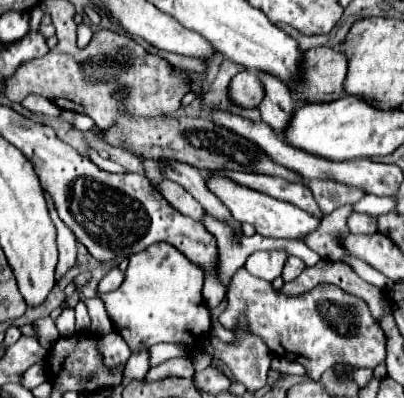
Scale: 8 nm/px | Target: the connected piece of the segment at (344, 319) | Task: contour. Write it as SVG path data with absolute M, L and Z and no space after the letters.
M241 267L229 285L229 307L219 317L219 323L233 329L237 317L243 313L249 329L259 335L275 355L301 363L311 379L319 379L323 371L339 361L375 369L387 357L387 337L381 325L371 317L367 303L359 301L359 297L351 297L351 293L343 293L337 285L317 285L311 293L303 293L303 297L287 297L279 293L273 283L253 277Z

